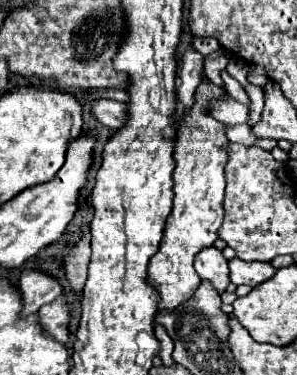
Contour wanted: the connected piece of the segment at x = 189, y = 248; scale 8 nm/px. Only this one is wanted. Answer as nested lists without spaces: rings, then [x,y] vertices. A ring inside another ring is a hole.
[[[203,81],[197,87],[195,105],[185,111],[183,127],[177,133],[177,141],[173,147],[175,171],[173,171],[173,209],[167,217],[163,239],[159,251],[153,255],[149,263],[147,281],[159,293],[159,313],[173,311],[177,305],[185,303],[193,291],[199,287],[201,279],[193,269],[195,255],[211,247],[217,239],[217,229],[223,223],[223,195],[225,195],[225,175],[223,167],[227,163],[227,153],[223,145],[227,145],[225,125],[207,115],[207,103],[211,99],[223,97],[225,89],[215,87],[211,81]]]

